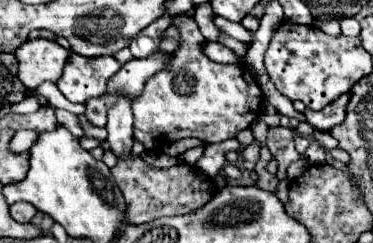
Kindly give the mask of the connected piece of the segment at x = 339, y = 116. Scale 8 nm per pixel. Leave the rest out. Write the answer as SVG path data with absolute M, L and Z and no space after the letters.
M351 92L339 96L335 102L327 104L323 110L315 112L315 110L305 110L305 116L307 116L307 122L319 130L329 130L337 124L343 124L345 120L345 110L347 110L347 104L349 104L349 98L351 98Z

